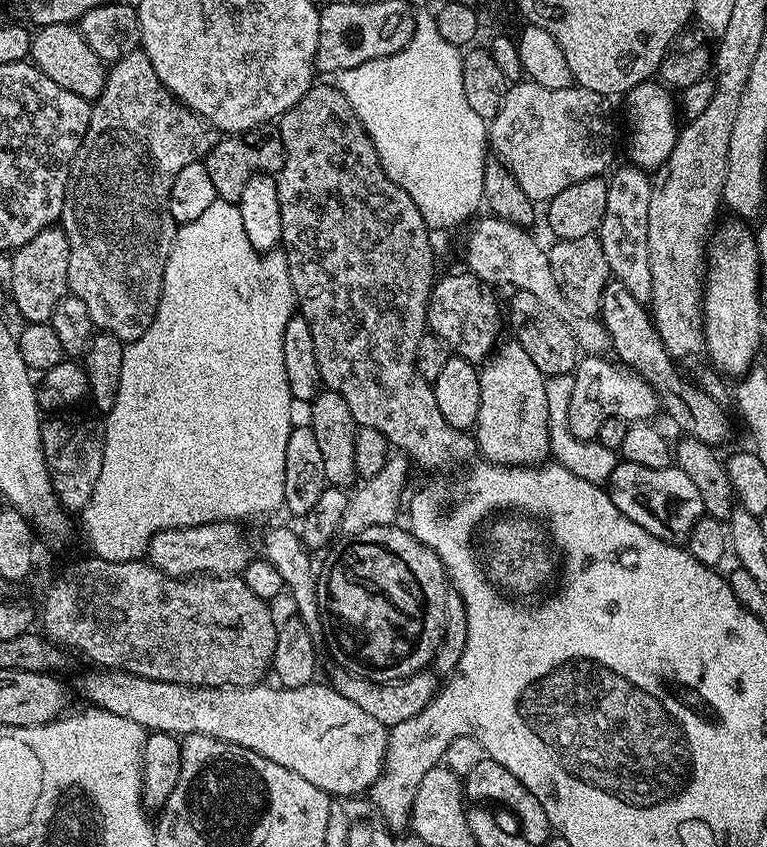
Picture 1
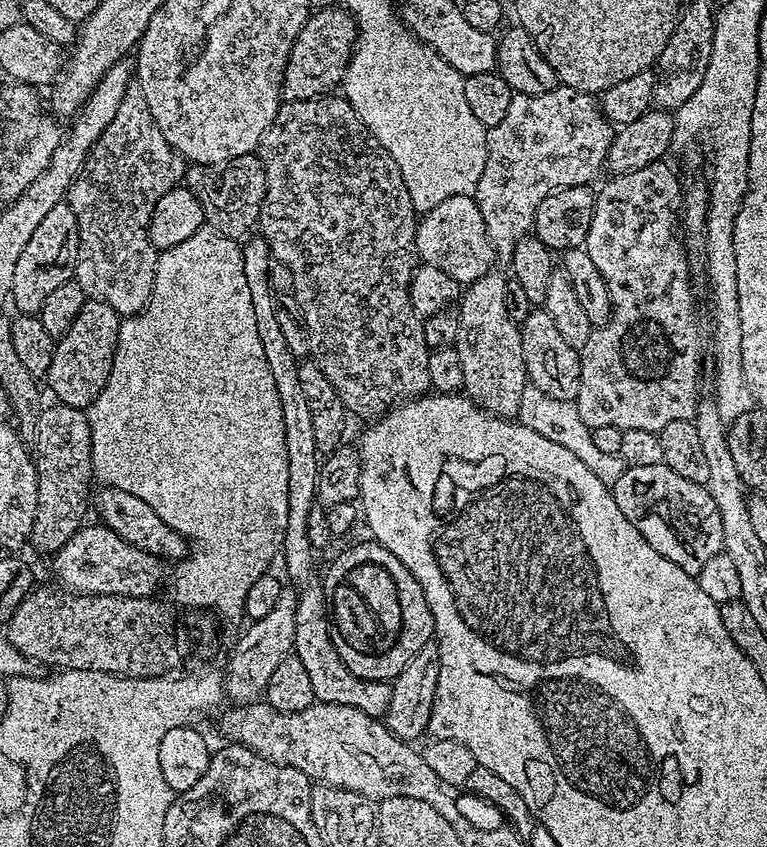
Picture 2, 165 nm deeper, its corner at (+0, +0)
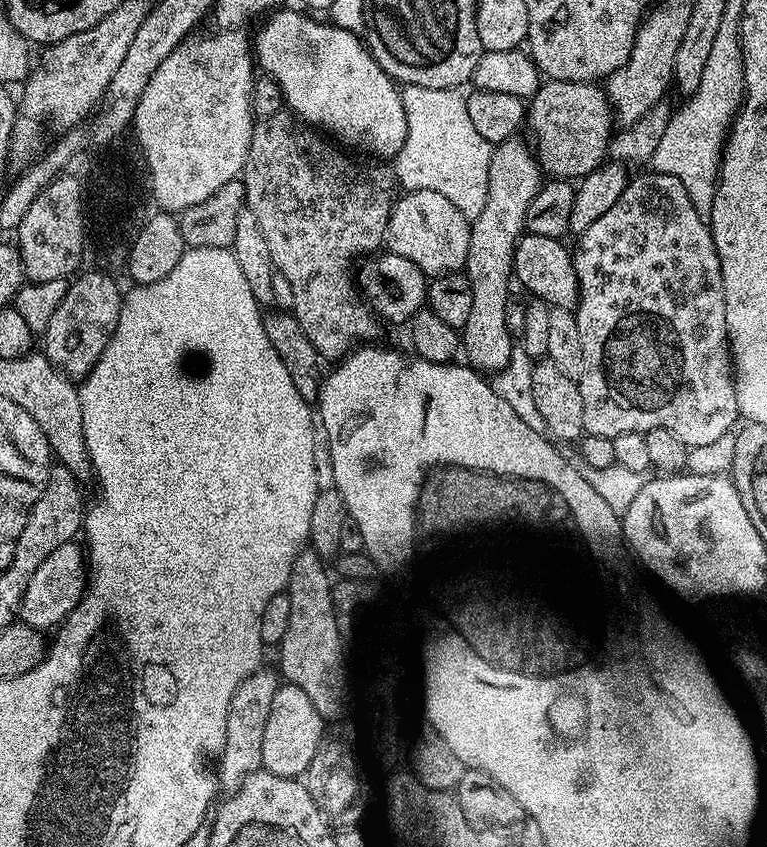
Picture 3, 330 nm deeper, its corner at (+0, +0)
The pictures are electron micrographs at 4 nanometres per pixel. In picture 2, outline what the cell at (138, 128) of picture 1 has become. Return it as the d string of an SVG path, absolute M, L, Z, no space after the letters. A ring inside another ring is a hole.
M138 86L129 87L126 98L122 98L122 106L118 106L118 114L114 114L110 126L106 126L106 130L102 130L102 138L98 138L98 142L94 142L94 146L88 155L88 161L85 162L83 170L78 174L78 178L72 183L66 197L66 203L72 207L74 214L78 218L80 249L78 250L76 275L74 278L82 286L82 290L87 299L106 302L106 306L114 306L114 310L122 318L138 315L138 313L152 301L158 249L150 242L148 227L152 221L154 206L158 202L158 198L162 198L162 194L166 194L171 188L177 187L177 185L183 181L185 171L186 161L184 157L179 156L179 154L173 150L170 142L166 142L166 134L162 134L162 130L158 130L158 122L154 122L154 114L150 114L150 106L146 106L146 98L142 94L142 90Z

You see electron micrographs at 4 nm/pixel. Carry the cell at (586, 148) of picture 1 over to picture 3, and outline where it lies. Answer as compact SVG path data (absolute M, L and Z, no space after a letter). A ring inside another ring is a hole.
M513 138L493 147L486 206L482 206L482 214L471 221L470 250L464 259L463 271L470 282L470 290L474 290L474 302L470 319L462 329L462 352L468 355L466 360L471 367L488 374L507 366L512 357L514 333L506 326L506 302L510 295L508 276L510 280L513 275L516 244L526 232L524 215L530 210L530 202L534 202L534 194L538 194L542 183L540 161L525 144L520 138Z

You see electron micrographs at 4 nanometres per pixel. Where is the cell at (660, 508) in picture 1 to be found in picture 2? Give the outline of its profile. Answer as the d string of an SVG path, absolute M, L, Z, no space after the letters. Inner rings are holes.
M663 463L625 467L618 482L610 487L618 510L626 514L626 522L630 522L630 526L634 526L662 558L670 558L674 566L682 566L682 570L699 577L702 566L722 551L722 518L705 485L690 482L690 478L682 478L682 474L674 474L674 470Z

